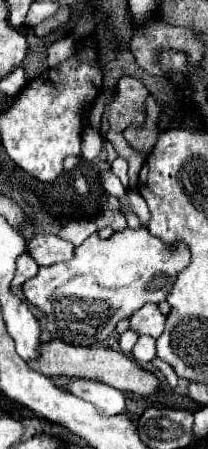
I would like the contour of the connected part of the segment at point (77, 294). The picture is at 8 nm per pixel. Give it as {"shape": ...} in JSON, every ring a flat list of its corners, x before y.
{"shape":[[145,227,123,229,113,233,109,239,101,239,95,233,75,249,75,257,71,261,39,267,39,273,23,283,23,295,31,305,47,315,47,331,55,339,73,345,99,345,115,331,117,321,129,317,141,307,141,303,165,301,179,271,189,265,189,259,189,247,165,247,165,243,161,243,161,239,151,235]]}

